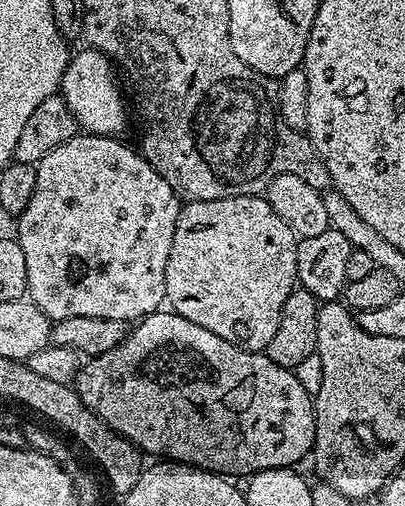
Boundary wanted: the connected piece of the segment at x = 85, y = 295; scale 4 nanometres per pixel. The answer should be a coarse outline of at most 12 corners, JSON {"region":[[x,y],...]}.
{"region":[[108,135],[36,164],[17,216],[51,321],[166,303],[178,194]]}

